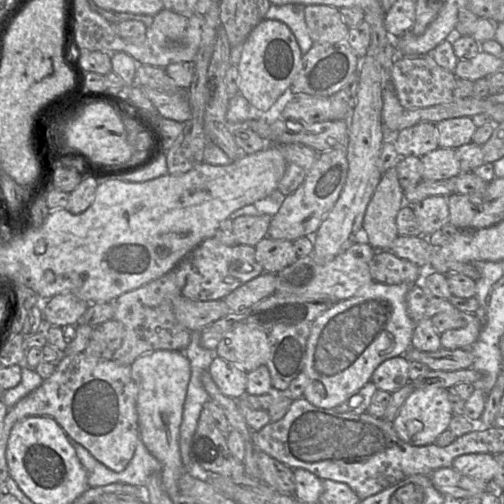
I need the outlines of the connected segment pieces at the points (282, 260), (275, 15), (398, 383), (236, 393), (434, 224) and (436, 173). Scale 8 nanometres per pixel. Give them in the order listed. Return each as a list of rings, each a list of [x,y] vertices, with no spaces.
[[[268,235],[255,246],[256,261],[263,267],[264,272],[277,274],[292,265],[298,256],[290,240],[275,240]]]
[[[297,3],[271,4],[264,17],[267,20],[278,20],[286,24],[295,36],[302,55],[306,54],[314,44],[305,21],[304,8],[305,5]]]
[[[405,355],[390,358],[373,372],[371,382],[377,389],[393,393],[409,383],[409,359]]]
[[[217,356],[208,371],[225,396],[239,400],[247,394],[247,372],[236,364]]]
[[[429,196],[411,206],[422,237],[429,237],[450,222],[448,196]]]
[[[440,148],[421,157],[423,180],[457,178],[461,172],[455,149]]]

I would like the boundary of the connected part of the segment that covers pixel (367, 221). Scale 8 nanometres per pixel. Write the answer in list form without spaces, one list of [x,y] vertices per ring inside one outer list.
[[[391,167],[383,173],[363,220],[362,238],[376,251],[390,250],[398,237],[396,216],[405,203],[397,170]]]

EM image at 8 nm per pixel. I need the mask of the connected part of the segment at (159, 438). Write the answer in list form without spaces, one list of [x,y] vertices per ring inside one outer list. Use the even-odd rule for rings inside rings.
[[[156,350],[145,353],[131,364],[131,376],[138,388],[137,414],[139,436],[147,450],[161,463],[161,480],[169,497],[178,503],[182,500],[178,480],[184,472],[179,447],[179,433],[188,383],[191,376],[190,361],[183,351]]]

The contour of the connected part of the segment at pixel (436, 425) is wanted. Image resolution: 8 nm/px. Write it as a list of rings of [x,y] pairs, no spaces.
[[[421,387],[415,388],[407,397],[392,425],[402,441],[413,446],[425,446],[434,443],[436,438],[448,429],[452,417],[449,389]]]

